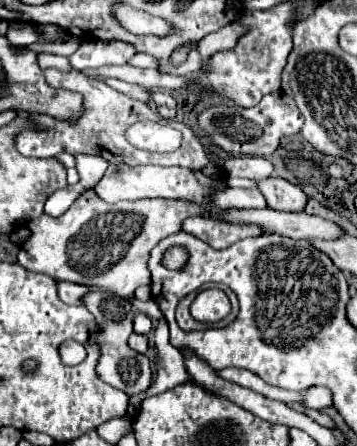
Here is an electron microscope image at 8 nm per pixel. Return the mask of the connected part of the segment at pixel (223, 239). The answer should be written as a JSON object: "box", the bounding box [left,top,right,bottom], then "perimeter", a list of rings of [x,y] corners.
{"box":[181,217,261,249],"perimeter":[[[187,217],[181,229],[199,237],[213,249],[227,249],[235,241],[261,235],[261,229],[255,225],[223,225],[221,221],[211,221],[211,217]]]}

